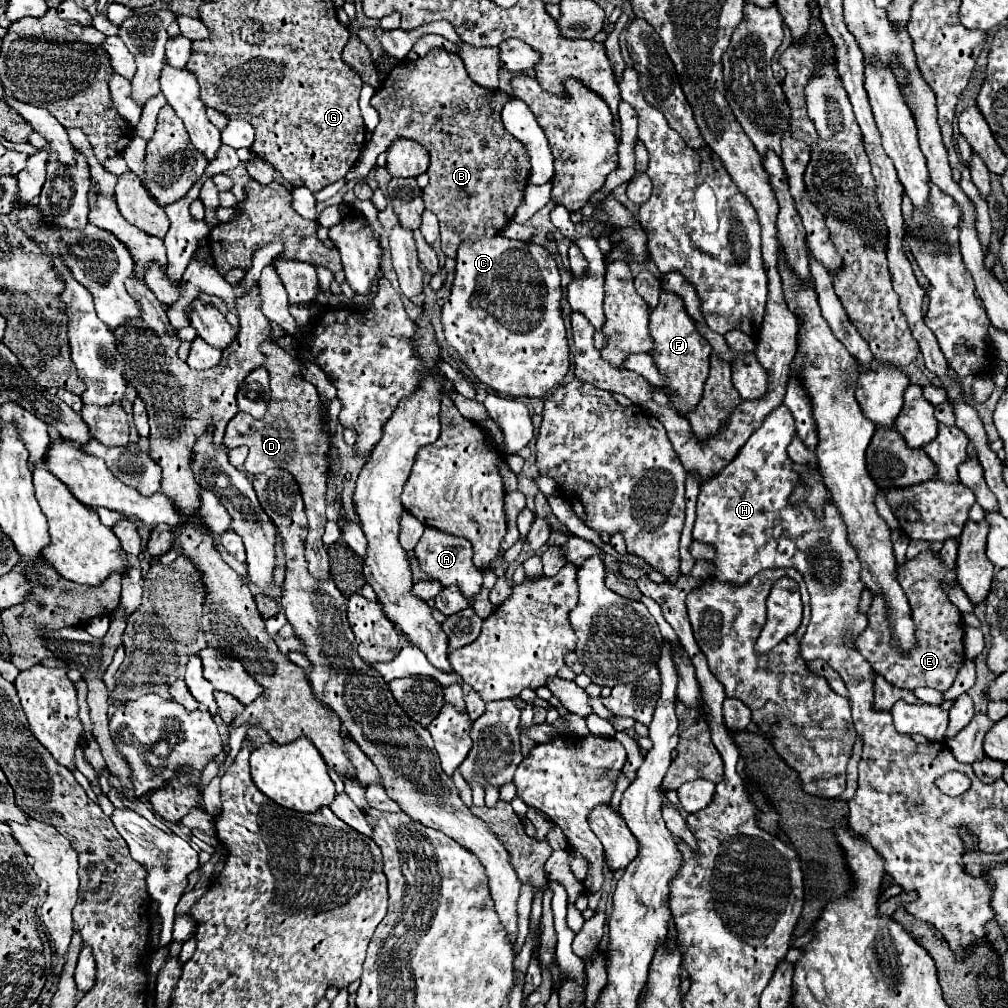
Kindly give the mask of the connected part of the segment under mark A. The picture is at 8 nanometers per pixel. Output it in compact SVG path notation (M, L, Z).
M425 528L421 540L415 546L415 558L419 562L419 568L429 578L441 582L441 586L453 586L453 584L459 586L467 598L473 598L483 584L483 574L473 564L473 548L465 538L457 538L455 534L445 534L441 530L437 532L433 528Z

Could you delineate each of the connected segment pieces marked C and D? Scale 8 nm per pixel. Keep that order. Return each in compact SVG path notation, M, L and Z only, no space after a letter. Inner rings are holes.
M501 234L493 236L493 238L481 238L481 240L469 240L469 242L461 242L459 250L457 250L457 266L455 266L455 280L451 286L451 296L449 300L443 304L443 330L445 330L445 338L449 342L449 346L453 346L457 350L457 354L461 356L461 360L467 364L467 368L483 382L487 384L491 390L505 394L505 396L515 396L515 398L533 398L533 396L545 396L549 390L557 388L563 384L563 378L569 372L569 344L567 344L567 330L563 324L563 314L561 314L561 274L557 268L555 258L547 252L547 248L533 244L533 242L523 242L523 240L511 240L505 238Z
M263 342L261 352L267 356L265 368L271 374L271 400L265 418L255 420L245 412L239 412L225 430L225 446L235 448L241 444L249 446L249 458L245 462L247 472L261 472L265 468L285 468L289 470L301 486L305 500L305 514L309 518L309 534L305 542L307 570L313 578L329 578L327 548L321 542L325 528L325 492L327 492L327 456L329 438L319 422L319 394L317 388L303 378L301 360L287 354L279 344Z

